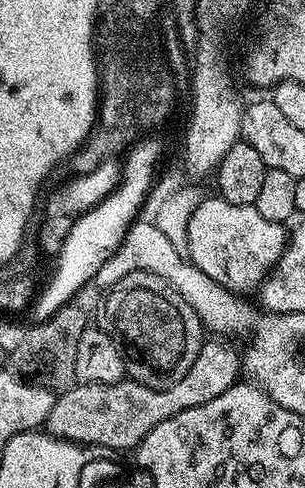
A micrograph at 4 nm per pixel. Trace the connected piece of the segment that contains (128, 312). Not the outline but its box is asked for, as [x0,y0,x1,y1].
[98,271,206,389]

